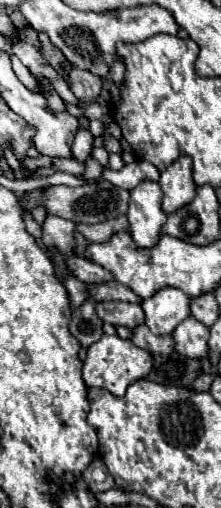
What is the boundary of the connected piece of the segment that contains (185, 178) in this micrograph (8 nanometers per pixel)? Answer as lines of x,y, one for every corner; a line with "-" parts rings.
182,155
160,175
160,187
164,193
162,209
164,213
174,213
176,209
188,205
196,195
196,185
192,181
192,159

